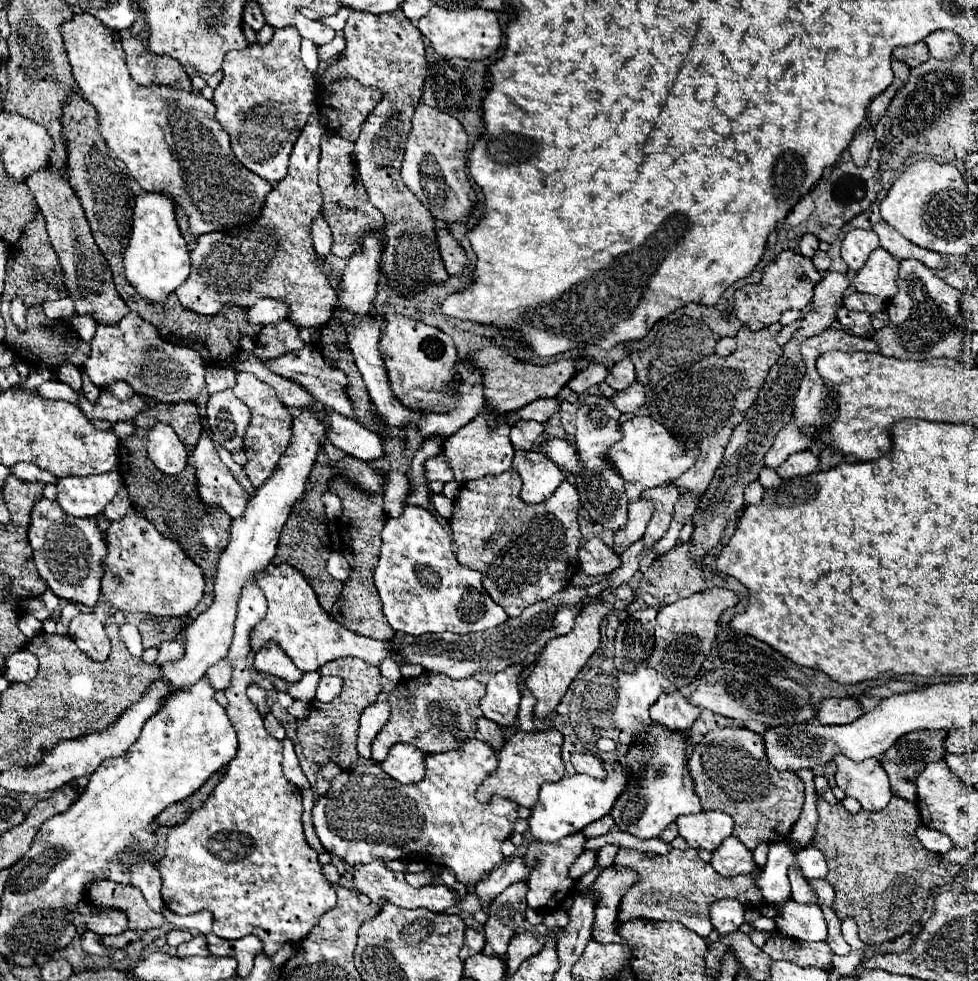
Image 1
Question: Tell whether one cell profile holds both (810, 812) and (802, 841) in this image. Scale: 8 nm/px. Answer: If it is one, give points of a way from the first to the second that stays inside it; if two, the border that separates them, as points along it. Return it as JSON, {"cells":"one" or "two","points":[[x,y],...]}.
{"cells":"one","points":[[800,826]]}

